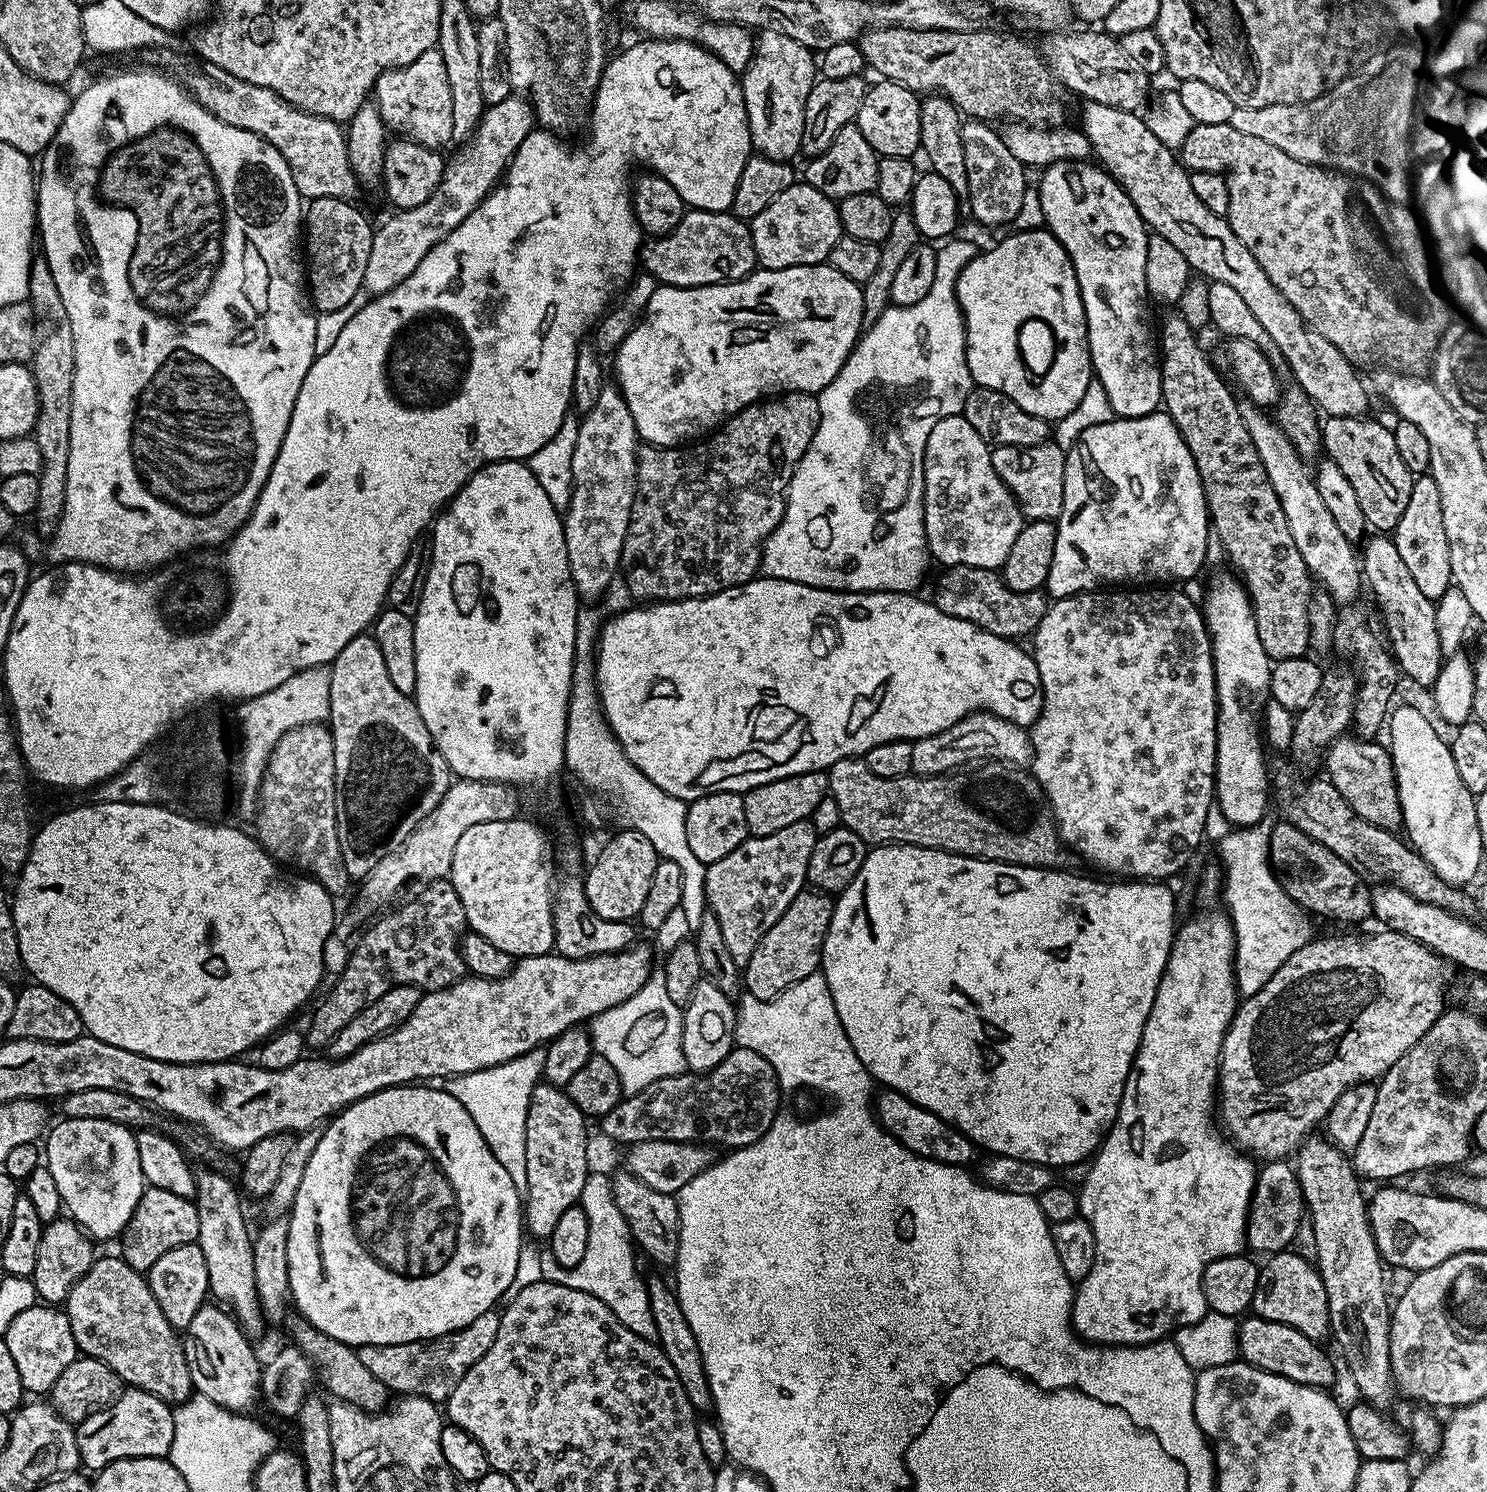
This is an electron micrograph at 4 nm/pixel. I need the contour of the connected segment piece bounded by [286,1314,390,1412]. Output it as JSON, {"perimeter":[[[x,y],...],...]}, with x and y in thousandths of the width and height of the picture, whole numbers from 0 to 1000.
{"perimeter":[[[201,881],[193,883],[192,888],[196,892],[196,900],[203,905],[203,908],[210,914],[212,922],[215,924],[219,930],[224,935],[223,937],[237,942],[241,942],[247,946],[256,946],[262,939],[262,934],[258,928],[254,926],[246,916],[243,916],[243,910],[239,903],[227,899],[217,891],[214,891]]]}

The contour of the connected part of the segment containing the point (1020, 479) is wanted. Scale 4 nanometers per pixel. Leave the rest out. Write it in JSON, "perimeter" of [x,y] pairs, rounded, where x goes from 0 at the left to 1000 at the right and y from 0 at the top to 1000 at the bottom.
{"perimeter":[[[703,296],[698,299],[669,299],[667,300],[667,309],[671,320],[677,326],[683,332],[683,336],[686,338],[686,342],[691,349],[713,348],[713,343],[716,341],[716,318],[717,318],[717,303],[708,296]]]}

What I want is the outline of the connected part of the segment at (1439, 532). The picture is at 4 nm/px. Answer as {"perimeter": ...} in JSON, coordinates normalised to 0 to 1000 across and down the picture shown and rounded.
{"perimeter":[[[955,318],[950,321],[948,336],[946,336],[943,347],[940,347],[937,361],[944,378],[948,381],[956,398],[964,403],[968,402],[978,389],[975,382],[975,363],[972,363],[972,352],[970,351],[970,334],[967,331],[967,323],[964,323],[962,318]]]}

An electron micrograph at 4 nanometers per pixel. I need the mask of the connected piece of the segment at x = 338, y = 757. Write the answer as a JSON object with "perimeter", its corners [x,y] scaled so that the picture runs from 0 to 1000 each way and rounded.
{"perimeter":[[[252,426],[239,426],[223,442],[222,479],[219,485],[225,497],[227,567],[235,588],[245,588],[260,572],[273,564],[274,560],[293,542],[305,521],[289,495],[289,489],[286,489],[286,484],[284,484],[284,479],[281,479],[279,468],[270,465],[270,462],[262,457]]]}

